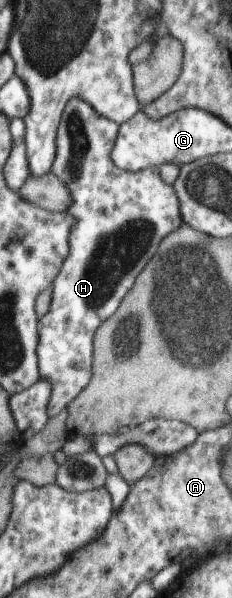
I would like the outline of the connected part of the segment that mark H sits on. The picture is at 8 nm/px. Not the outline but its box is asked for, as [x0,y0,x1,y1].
[38,97,184,417]

